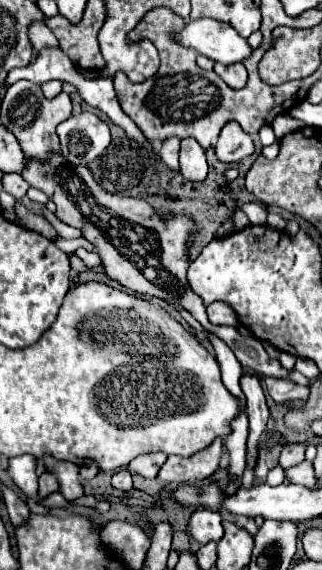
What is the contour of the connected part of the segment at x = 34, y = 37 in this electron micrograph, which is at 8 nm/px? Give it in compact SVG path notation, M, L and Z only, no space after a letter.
M42 22L32 24L32 26L30 26L28 36L30 36L32 46L34 46L38 52L40 52L42 48L58 48L56 36L54 36L54 34L50 32L50 28L48 28L46 24L42 24Z

